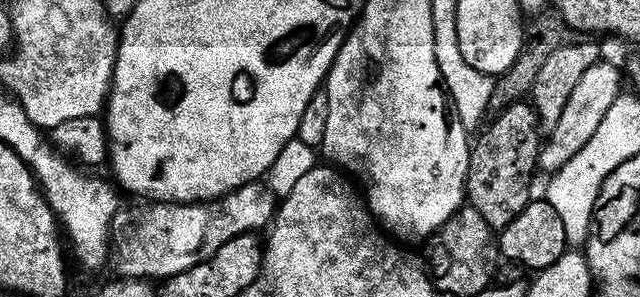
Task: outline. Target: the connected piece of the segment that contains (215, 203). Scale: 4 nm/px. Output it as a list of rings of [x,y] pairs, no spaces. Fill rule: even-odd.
[[[254,181],[208,203],[153,201],[145,206],[149,207],[133,207],[112,220],[111,239],[115,247],[117,243],[117,267],[121,270],[118,272],[127,279],[164,281],[210,259],[227,241],[260,232],[260,227],[268,228],[277,213],[279,195],[265,181]]]

